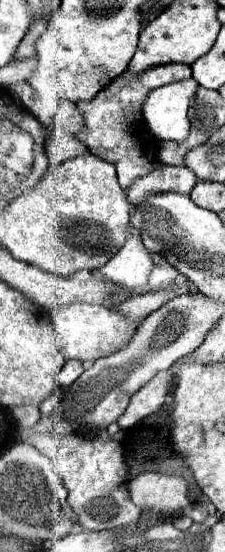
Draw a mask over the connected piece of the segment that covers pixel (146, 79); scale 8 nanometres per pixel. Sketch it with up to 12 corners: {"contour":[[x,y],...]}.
{"contour":[[189,65],[147,67],[77,103],[77,139],[115,165],[121,189],[161,167],[145,149],[145,95],[191,79]]}

